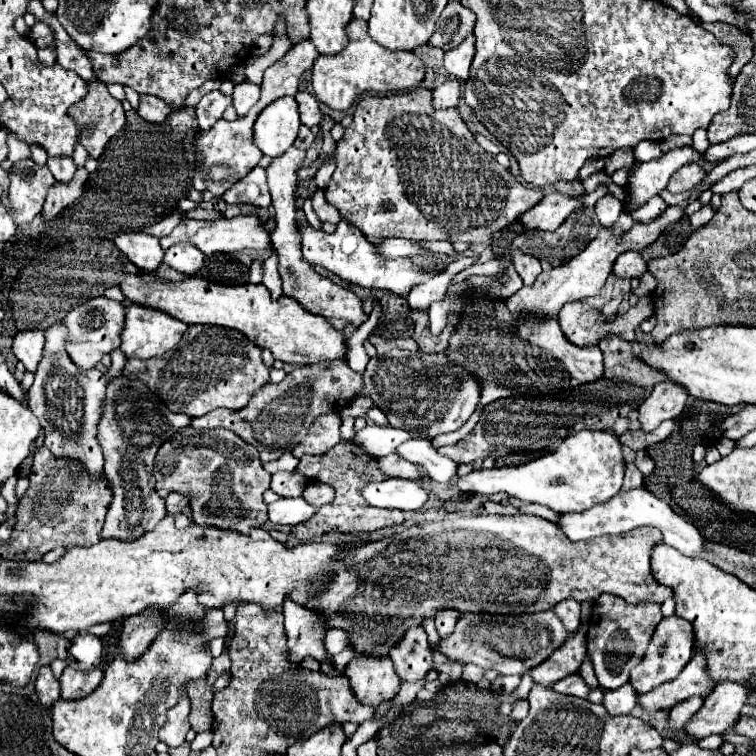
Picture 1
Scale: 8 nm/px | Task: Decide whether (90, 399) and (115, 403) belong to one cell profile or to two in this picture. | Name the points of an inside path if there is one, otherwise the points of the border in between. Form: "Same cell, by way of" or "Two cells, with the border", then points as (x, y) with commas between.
Two cells, with the border (103, 473), (104, 455), (98, 440), (98, 420), (100, 420), (102, 415), (102, 404), (104, 404), (106, 399), (108, 382)

